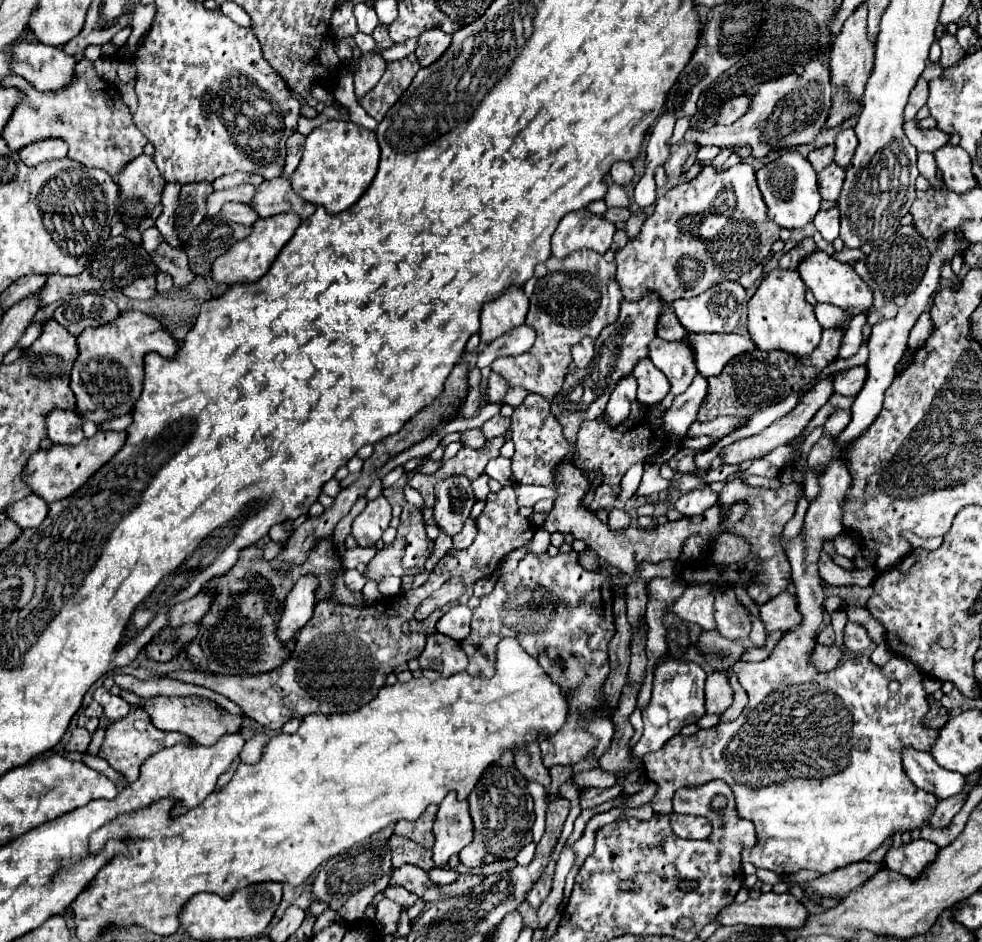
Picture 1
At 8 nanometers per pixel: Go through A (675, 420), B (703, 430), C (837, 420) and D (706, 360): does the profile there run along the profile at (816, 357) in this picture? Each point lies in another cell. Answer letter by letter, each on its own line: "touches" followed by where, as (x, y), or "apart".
A: touches (701, 400)
B: touches (719, 416)
C: apart
D: touches (729, 360)

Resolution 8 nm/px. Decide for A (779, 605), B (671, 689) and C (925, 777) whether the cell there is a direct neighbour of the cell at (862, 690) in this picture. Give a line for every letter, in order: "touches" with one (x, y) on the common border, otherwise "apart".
A: touches (799, 613)
B: touches (658, 750)
C: touches (907, 774)

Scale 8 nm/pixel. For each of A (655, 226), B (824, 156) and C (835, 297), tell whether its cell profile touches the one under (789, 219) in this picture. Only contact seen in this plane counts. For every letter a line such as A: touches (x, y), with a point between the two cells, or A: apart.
A: touches (763, 202)
B: touches (811, 165)
C: apart

